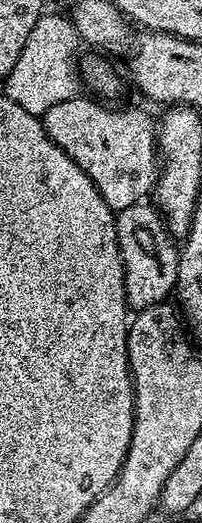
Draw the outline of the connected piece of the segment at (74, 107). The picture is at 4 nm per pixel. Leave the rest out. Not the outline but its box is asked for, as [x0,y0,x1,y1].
[41,94,161,214]

